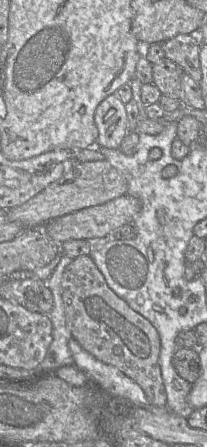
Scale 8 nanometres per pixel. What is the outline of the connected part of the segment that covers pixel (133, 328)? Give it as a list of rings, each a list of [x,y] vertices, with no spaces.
[[[81,255],[72,259],[65,268],[61,282],[61,295],[67,327],[81,347],[99,361],[118,368],[135,381],[143,389],[148,404],[158,408],[167,407],[166,391],[159,365],[161,343],[158,331],[145,317],[134,311],[110,289],[90,255]]]

